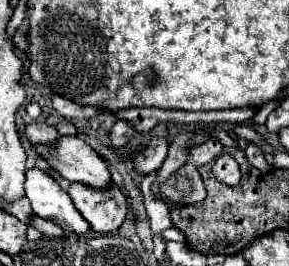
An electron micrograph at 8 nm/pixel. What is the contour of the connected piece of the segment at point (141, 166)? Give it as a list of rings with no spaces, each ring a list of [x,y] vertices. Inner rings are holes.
[[[158,125],[158,127],[152,129],[152,143],[148,145],[148,149],[132,159],[134,171],[136,171],[138,175],[142,175],[142,177],[154,173],[154,171],[160,169],[160,165],[164,163],[166,153],[168,153],[166,125]]]

